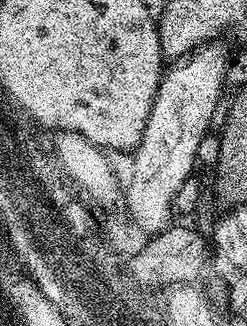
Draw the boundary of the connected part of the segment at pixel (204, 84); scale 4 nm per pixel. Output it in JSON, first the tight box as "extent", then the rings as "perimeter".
{"extent":[107,42,229,236],"perimeter":[[[212,42],[204,44],[195,49],[188,57],[178,61],[172,69],[171,67],[164,73],[163,79],[159,82],[158,93],[155,95],[154,104],[150,110],[150,116],[146,120],[145,134],[138,147],[132,154],[110,151],[107,160],[113,166],[125,164],[129,159],[129,170],[131,176],[129,182],[125,184],[124,203],[132,220],[138,228],[143,230],[147,236],[163,232],[172,223],[171,216],[174,215],[172,206],[173,198],[176,197],[177,190],[182,183],[192,177],[193,168],[197,166],[199,148],[201,142],[209,134],[211,120],[215,114],[219,98],[223,88],[225,89],[227,77],[227,65],[229,63],[229,52],[221,46],[222,43]]]}

